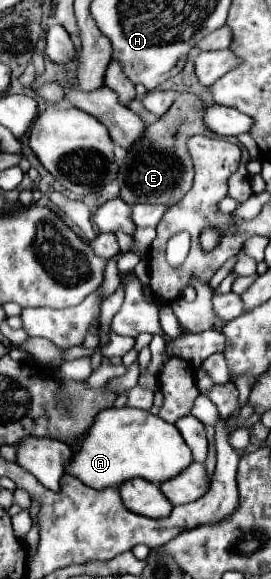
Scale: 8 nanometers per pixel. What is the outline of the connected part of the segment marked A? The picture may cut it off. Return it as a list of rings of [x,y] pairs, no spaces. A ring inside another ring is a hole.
[[[104,409],[100,411],[92,427],[84,433],[80,441],[80,449],[72,453],[72,461],[68,461],[68,475],[78,477],[84,485],[94,489],[118,487],[122,481],[142,477],[152,483],[162,483],[180,471],[184,471],[192,463],[190,449],[186,447],[180,431],[142,409]]]

